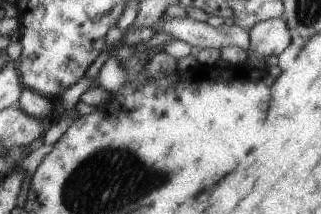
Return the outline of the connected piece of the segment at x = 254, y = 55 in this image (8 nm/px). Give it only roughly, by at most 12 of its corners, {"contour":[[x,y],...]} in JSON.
{"contour":[[283,17],[250,31],[249,67],[279,56],[290,45]]}

